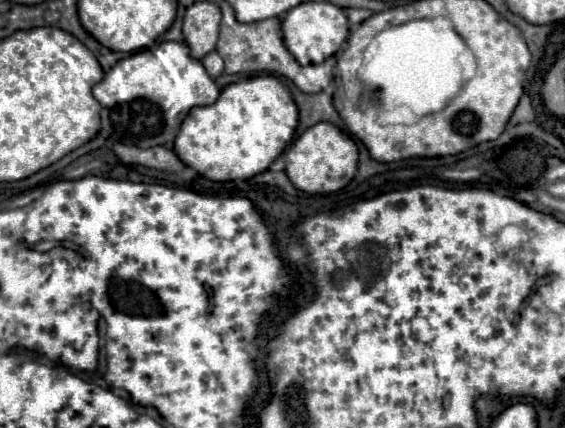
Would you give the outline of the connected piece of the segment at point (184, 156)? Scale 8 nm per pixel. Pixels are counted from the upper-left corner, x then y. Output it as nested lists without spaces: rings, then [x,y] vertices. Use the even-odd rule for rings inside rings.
[[[256,75],[222,89],[216,103],[192,107],[174,141],[176,155],[212,181],[250,179],[270,167],[288,147],[298,125],[298,107],[290,91],[272,75]]]

